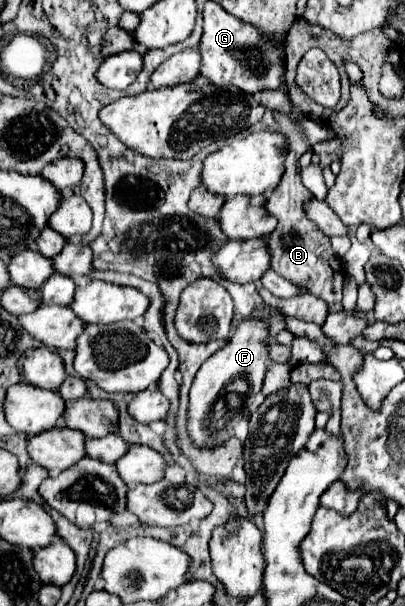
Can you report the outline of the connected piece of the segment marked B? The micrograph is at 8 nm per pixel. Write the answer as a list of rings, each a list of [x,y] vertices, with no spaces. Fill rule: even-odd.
[[[297,106],[293,108],[291,114],[287,114],[287,116],[275,114],[275,118],[281,128],[279,132],[283,132],[283,136],[287,136],[287,158],[285,158],[283,180],[279,182],[279,186],[273,190],[273,194],[267,198],[267,204],[265,204],[265,208],[279,220],[275,232],[271,232],[267,236],[269,252],[273,256],[271,268],[275,272],[279,272],[283,278],[291,280],[293,284],[303,286],[309,294],[325,300],[329,304],[329,312],[337,312],[337,310],[341,310],[341,290],[343,290],[345,274],[341,274],[341,262],[339,262],[339,258],[335,258],[329,236],[325,236],[319,230],[319,226],[307,218],[307,212],[303,206],[305,206],[305,202],[309,202],[313,198],[313,194],[303,186],[301,174],[299,174],[301,172],[299,158],[309,150],[311,144],[333,138],[333,132],[325,130],[317,122],[305,118]],[[295,120],[301,124],[303,130],[295,128],[295,124],[293,124]]]

